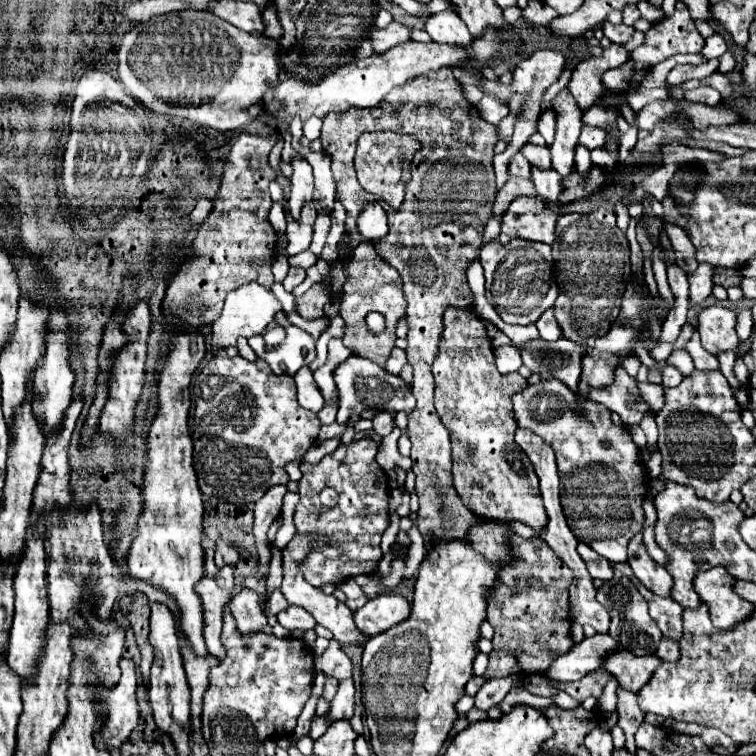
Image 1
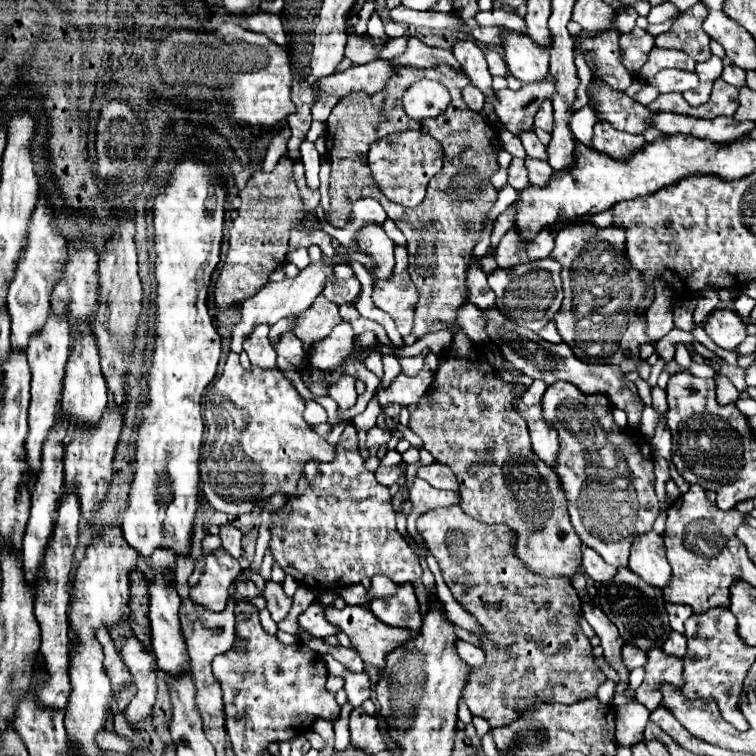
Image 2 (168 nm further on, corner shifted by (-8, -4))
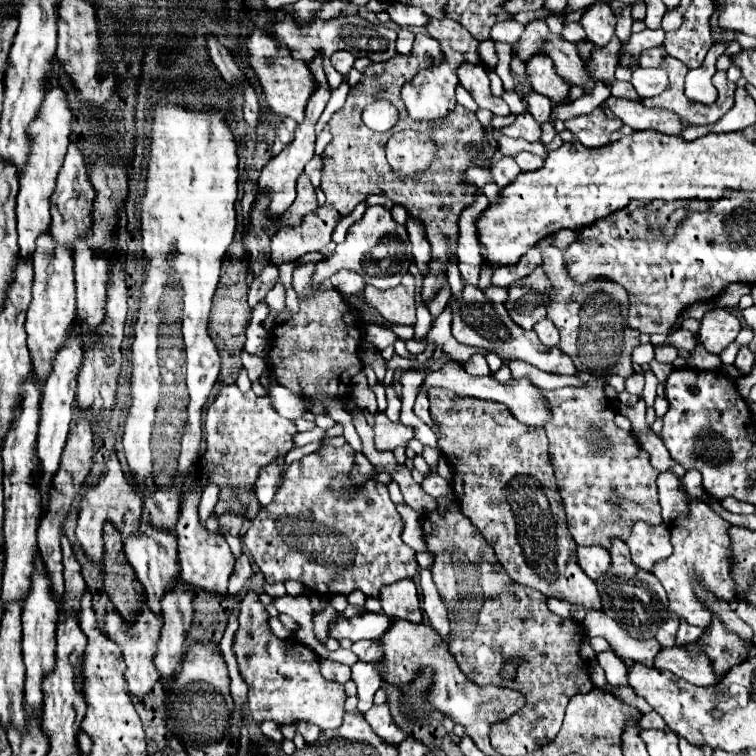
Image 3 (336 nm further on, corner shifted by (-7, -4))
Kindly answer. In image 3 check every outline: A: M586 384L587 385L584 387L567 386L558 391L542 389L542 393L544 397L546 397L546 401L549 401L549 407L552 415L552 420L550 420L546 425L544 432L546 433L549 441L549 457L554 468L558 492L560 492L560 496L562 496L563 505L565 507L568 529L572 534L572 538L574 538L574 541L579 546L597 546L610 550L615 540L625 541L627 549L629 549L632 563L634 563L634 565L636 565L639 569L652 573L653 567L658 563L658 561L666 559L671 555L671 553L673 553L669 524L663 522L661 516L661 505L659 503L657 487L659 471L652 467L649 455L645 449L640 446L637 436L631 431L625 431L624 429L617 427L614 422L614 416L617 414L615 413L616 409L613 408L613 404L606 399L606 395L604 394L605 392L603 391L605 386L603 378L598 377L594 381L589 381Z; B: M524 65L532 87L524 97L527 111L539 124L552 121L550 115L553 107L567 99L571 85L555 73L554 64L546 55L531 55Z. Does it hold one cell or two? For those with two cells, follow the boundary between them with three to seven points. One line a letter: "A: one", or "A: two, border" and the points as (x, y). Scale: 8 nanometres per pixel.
A: two, border (662, 522), (650, 524), (638, 520), (631, 527), (626, 541)
B: two, border (531, 90), (547, 96), (555, 104)

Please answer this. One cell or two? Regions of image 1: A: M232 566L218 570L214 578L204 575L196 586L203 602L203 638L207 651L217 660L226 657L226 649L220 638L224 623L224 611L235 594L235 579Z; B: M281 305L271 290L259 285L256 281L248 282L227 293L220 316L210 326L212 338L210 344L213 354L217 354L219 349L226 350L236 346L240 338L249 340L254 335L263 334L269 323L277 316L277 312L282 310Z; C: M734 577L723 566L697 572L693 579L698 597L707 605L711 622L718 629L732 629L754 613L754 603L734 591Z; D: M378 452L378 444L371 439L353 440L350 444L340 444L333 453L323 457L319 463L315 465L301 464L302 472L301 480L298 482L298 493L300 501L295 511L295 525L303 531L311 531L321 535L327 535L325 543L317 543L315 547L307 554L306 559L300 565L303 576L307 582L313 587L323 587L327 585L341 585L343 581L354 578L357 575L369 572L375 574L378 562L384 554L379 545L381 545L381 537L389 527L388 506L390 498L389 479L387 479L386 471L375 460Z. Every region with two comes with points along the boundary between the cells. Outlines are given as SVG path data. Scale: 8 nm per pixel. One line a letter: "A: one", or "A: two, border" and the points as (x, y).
A: one
B: one
C: one
D: one

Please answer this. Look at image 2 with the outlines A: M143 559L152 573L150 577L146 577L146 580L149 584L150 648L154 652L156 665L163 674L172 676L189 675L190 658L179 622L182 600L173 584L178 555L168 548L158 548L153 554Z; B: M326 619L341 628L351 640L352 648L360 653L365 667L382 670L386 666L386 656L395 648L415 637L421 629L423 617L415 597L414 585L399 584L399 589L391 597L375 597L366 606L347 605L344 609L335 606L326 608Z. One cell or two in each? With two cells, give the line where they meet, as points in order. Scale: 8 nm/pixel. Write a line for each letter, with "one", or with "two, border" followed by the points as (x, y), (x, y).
A: one
B: two, border (367, 605), (384, 623), (396, 627), (409, 628), (417, 632)

